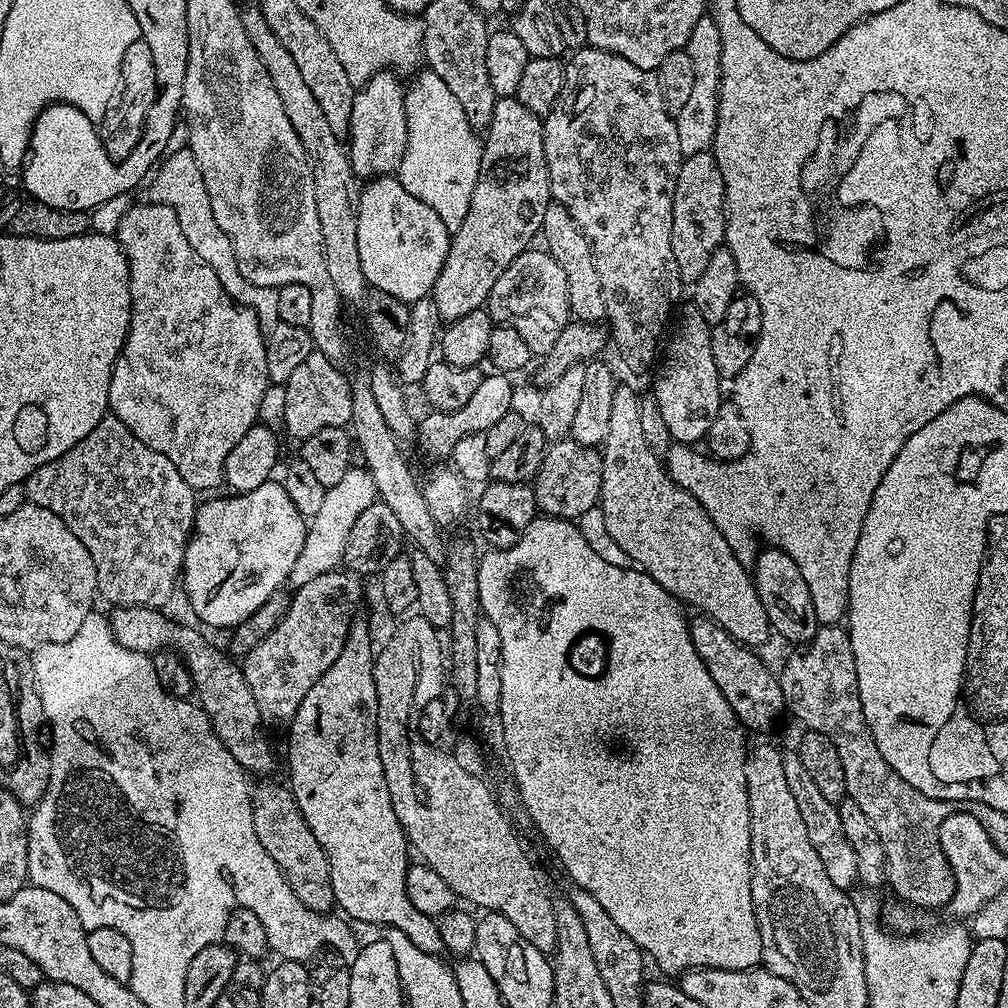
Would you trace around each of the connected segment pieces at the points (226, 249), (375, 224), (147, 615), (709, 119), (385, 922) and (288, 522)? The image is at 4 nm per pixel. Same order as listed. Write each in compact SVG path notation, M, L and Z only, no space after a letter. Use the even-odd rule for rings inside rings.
M191 149L169 153L155 173L155 180L150 188L151 199L158 204L168 205L176 210L176 217L182 232L190 246L194 246L195 253L207 265L213 268L222 282L228 295L241 306L250 306L252 311L260 317L261 325L271 330L278 323L276 315L276 292L270 288L259 288L252 284L238 270L238 262L234 254L234 246L222 234L218 222L214 222L214 214L210 210L210 198L206 194L205 179L198 169L197 159Z
M395 175L377 176L365 184L368 185L363 185L358 210L358 258L362 258L362 274L377 293L385 296L405 302L427 297L448 257L450 233L442 218L438 218L438 214L434 214L426 202L407 192Z
M113 607L110 612L110 623L112 633L117 642L135 652L145 654L155 654L161 650L171 650L184 661L192 676L192 686L198 703L203 708L208 720L212 723L212 729L217 738L234 754L234 758L243 766L245 772L255 774L255 772L272 772L276 768L276 752L272 749L272 744L268 741L269 733L260 717L258 702L254 702L254 693L250 690L250 682L246 682L243 667L235 659L226 655L223 651L216 652L216 648L199 632L201 629L187 628L184 624L175 624L159 608L122 608Z
M711 15L701 16L698 25L690 30L690 38L684 49L694 62L694 87L686 106L675 117L678 130L678 146L681 157L697 156L708 152L714 142L714 136L719 122L720 112L720 84L722 62L722 37L719 35L718 26Z
M353 623L346 646L342 654L338 654L338 662L334 662L334 666L330 666L330 670L326 670L326 674L322 674L314 686L310 686L310 694L302 698L300 715L295 715L292 743L286 746L292 797L296 799L298 810L302 810L306 826L310 826L314 838L318 838L318 846L322 846L330 862L335 907L341 908L339 911L357 925L374 924L402 930L402 934L406 934L406 938L410 938L418 950L426 950L426 954L431 956L440 956L445 946L436 920L416 909L414 902L410 902L410 894L406 892L410 845L398 822L398 814L394 814L390 790L386 786L386 774L382 770L382 758L378 754L374 647L367 626L360 623Z
M264 483L249 492L220 496L205 504L203 501L197 507L192 535L188 537L184 551L182 592L188 595L188 604L193 614L201 620L201 625L209 624L212 628L231 630L250 618L250 614L254 614L262 602L269 600L289 583L294 566L304 549L309 525L298 506L290 502L290 494L286 494L283 483L274 483Z

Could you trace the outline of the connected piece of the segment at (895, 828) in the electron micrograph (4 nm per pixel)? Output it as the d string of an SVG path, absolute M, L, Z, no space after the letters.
M822 626L807 644L792 650L784 669L779 669L778 679L784 695L784 707L792 712L805 725L805 729L813 732L824 732L834 742L838 750L838 758L842 758L842 770L846 770L847 799L858 802L858 807L866 818L870 818L870 826L878 830L878 838L882 838L882 850L886 850L887 887L893 888L901 896L905 905L913 909L943 909L952 901L956 889L954 874L950 870L950 862L946 858L944 848L940 845L938 830L949 819L954 808L953 801L935 800L910 786L910 782L902 779L886 762L884 752L878 750L878 742L872 731L868 729L868 720L864 717L864 707L858 694L858 674L854 670L854 650L850 646L847 627Z

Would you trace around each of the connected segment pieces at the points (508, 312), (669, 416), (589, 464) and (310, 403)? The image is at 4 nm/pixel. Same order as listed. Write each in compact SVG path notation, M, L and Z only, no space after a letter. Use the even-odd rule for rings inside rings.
M524 252L515 256L498 282L494 282L486 307L497 325L518 330L526 346L534 350L552 348L555 339L570 321L566 274L550 253L529 255Z
M669 339L659 364L654 397L663 421L669 427L675 443L699 445L699 440L701 443L707 437L710 424L714 422L722 403L722 397L720 397L722 377L718 366L714 366L712 340Z
M571 438L549 443L542 466L534 481L537 509L545 516L575 521L595 509L600 502L602 455L591 444L580 444Z
M314 350L304 362L295 367L288 382L283 385L284 428L290 435L297 436L297 441L302 442L310 438L310 434L318 434L318 430L345 427L352 419L352 385L349 377L344 377L332 364L335 363L329 357Z

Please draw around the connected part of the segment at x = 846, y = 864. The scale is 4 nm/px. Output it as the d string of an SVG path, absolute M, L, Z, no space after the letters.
M788 758L785 759L784 765L786 766L786 780L790 782L790 790L794 790L794 798L798 802L798 810L802 810L802 823L806 826L806 834L810 837L810 843L814 845L814 850L818 854L819 860L822 861L822 870L826 870L827 876L830 878L830 882L834 882L834 886L838 886L839 888L843 888L845 890L851 889L851 884L854 885L859 881L858 876L858 857L854 854L854 849L850 846L850 841L847 840L846 834L842 830L842 818L840 817L840 809L837 805L831 804L830 802L826 802L826 798L822 795L818 790L818 786L814 786L814 778L810 778L810 774L806 774L806 766L802 766L802 762L798 758Z

